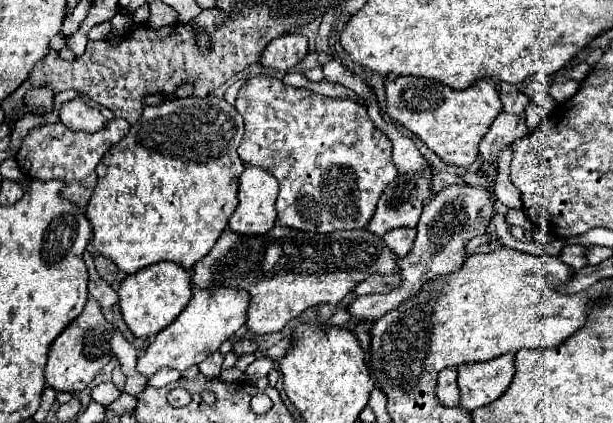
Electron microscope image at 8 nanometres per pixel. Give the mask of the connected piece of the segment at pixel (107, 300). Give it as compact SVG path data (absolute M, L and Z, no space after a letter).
M85 253L85 263L87 263L89 275L91 275L91 279L89 279L89 295L99 301L99 305L103 307L103 311L111 311L113 305L117 303L117 293L115 293L115 291L99 277L99 273L95 271L91 253Z

